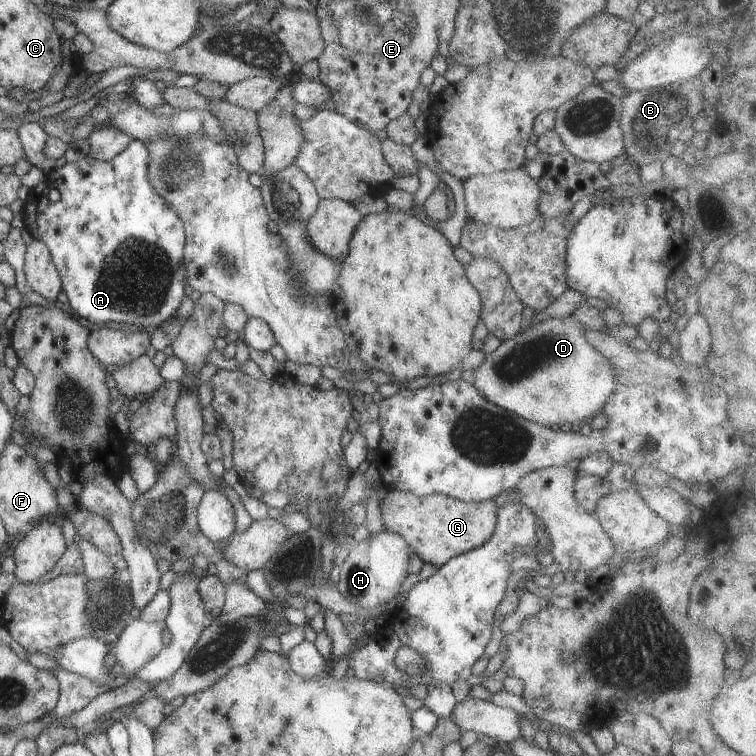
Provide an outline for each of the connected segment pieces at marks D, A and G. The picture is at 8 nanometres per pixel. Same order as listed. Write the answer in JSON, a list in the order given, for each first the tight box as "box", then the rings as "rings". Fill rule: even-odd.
[{"box":[472,316,615,428],"rings":[[[572,316],[563,317],[562,319],[551,318],[540,321],[529,327],[529,330],[523,332],[523,334],[519,332],[515,336],[501,341],[499,346],[497,346],[490,354],[486,353],[483,362],[481,362],[481,364],[472,372],[474,378],[472,383],[473,388],[477,390],[481,398],[497,405],[503,410],[517,414],[517,416],[523,417],[529,422],[534,422],[546,427],[557,424],[560,428],[569,428],[573,422],[583,422],[583,420],[588,422],[602,410],[608,396],[615,390],[615,368],[610,365],[610,362],[602,354],[599,354],[586,341],[586,338],[584,337],[585,332],[587,332],[587,330],[585,330],[578,322],[575,322],[572,319]]]},{"box":[21,139,186,331],"rings":[[[137,139],[132,141],[119,151],[111,160],[100,161],[94,159],[91,155],[86,155],[80,160],[65,163],[63,166],[55,167],[51,171],[47,171],[43,175],[43,180],[38,182],[33,188],[28,190],[28,195],[22,205],[21,215],[23,226],[28,234],[35,240],[40,240],[49,249],[53,266],[57,269],[63,292],[67,297],[67,304],[71,310],[86,318],[93,324],[107,324],[107,322],[115,322],[115,324],[124,324],[125,328],[139,328],[151,331],[157,328],[170,316],[175,314],[179,303],[181,302],[183,286],[186,284],[186,274],[182,260],[182,250],[185,246],[184,226],[179,222],[180,218],[173,212],[170,206],[161,198],[154,188],[148,183],[146,170],[148,165],[148,154],[143,142]],[[55,188],[60,197],[58,201],[51,202],[47,197],[47,192]]]},{"box":[378,489,497,567],"rings":[[[397,489],[386,490],[385,497],[378,503],[382,523],[386,531],[396,532],[403,537],[424,563],[429,562],[440,567],[456,554],[481,546],[491,535],[496,521],[497,502],[485,499],[477,502],[465,502],[442,494],[415,496]]]}]

